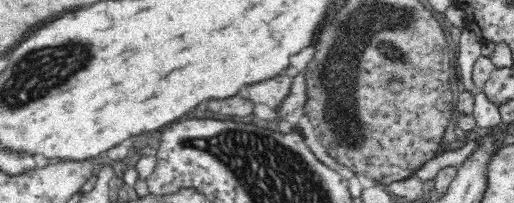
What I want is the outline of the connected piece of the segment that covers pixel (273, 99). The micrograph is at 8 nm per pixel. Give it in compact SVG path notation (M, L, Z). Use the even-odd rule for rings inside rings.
M286 75L286 77L280 77L280 79L264 81L264 83L256 85L256 87L250 87L248 89L248 100L253 104L262 103L270 111L275 111L280 115L284 101L290 95L292 81L293 78Z

